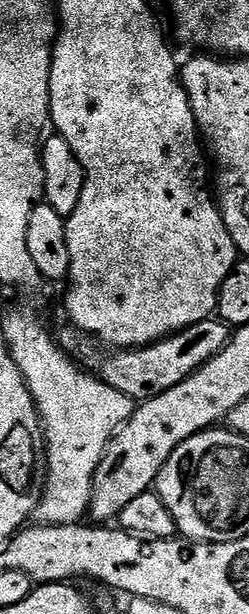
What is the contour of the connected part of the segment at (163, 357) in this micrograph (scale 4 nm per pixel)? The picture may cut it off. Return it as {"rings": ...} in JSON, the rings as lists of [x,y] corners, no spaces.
{"rings":[[[208,319],[193,323],[193,327],[182,329],[181,332],[166,337],[164,341],[143,345],[140,349],[108,352],[104,361],[99,354],[100,346],[86,333],[81,333],[74,327],[67,327],[63,334],[58,334],[57,340],[68,357],[79,363],[87,360],[85,365],[88,370],[95,371],[100,364],[97,370],[100,381],[109,383],[109,387],[121,391],[121,395],[129,395],[136,403],[142,403],[169,391],[169,387],[177,387],[177,383],[181,383],[186,377],[192,377],[202,365],[209,363],[209,359],[216,357],[230,343],[232,336],[232,326],[218,319]]]}

